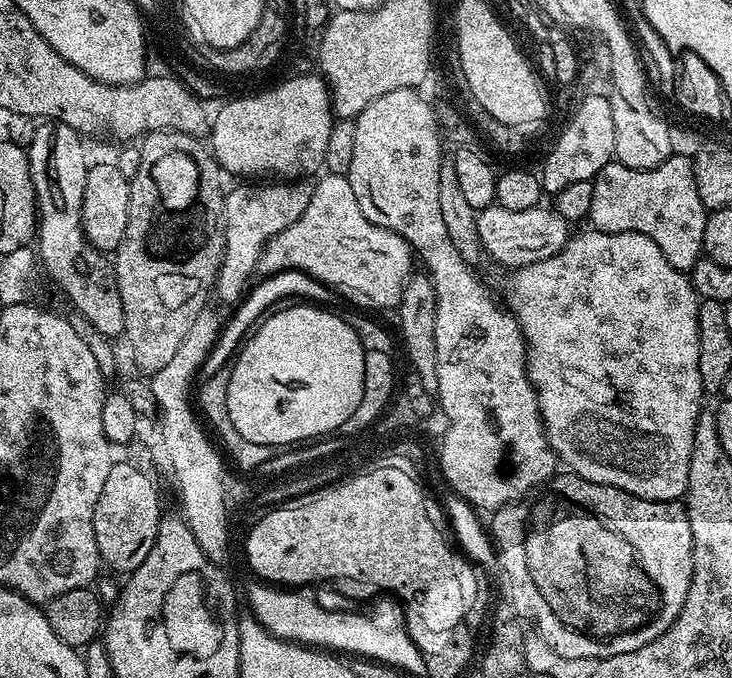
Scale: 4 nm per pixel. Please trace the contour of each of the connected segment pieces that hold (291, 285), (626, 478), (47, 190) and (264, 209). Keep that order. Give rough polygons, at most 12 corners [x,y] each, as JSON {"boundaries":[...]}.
{"boundaries":[[[277,272],[243,297],[211,354],[205,377],[237,355],[253,325],[281,302],[329,310],[338,297],[304,272]],[[646,234],[511,269],[571,471],[688,490],[700,300]],[[81,133],[27,145],[38,260],[75,311],[124,336],[113,261],[80,225]],[[240,182],[224,198],[215,295],[239,301],[264,246],[310,206],[308,182]]]}

